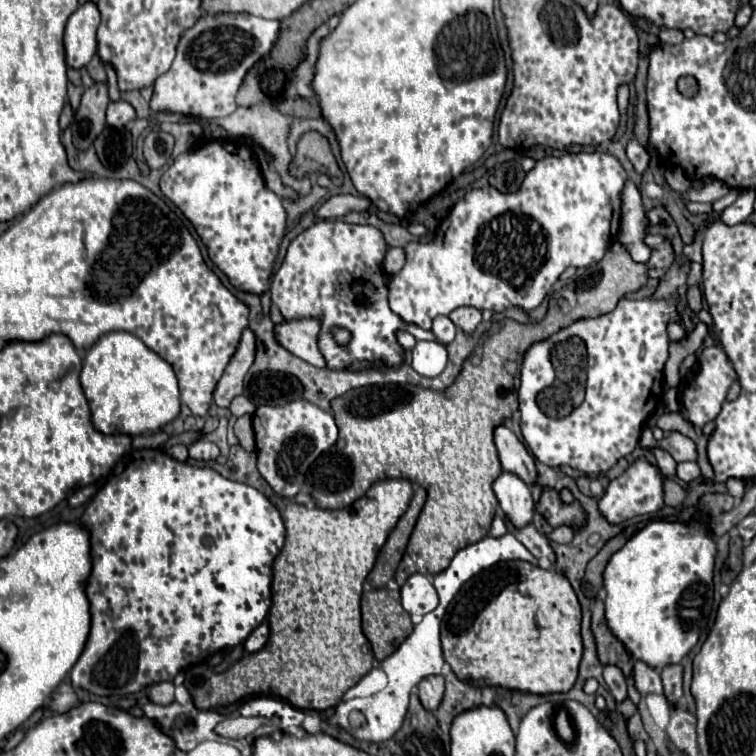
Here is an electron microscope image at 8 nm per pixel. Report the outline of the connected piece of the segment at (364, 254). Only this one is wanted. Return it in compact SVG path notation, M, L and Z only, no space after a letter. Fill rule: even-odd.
M320 219L306 231L302 231L296 239L292 239L286 257L274 275L270 297L272 303L278 305L282 317L286 321L290 319L316 319L320 321L320 333L318 333L318 349L326 359L326 367L332 371L346 371L346 367L354 361L380 361L384 369L398 369L398 359L402 361L402 345L396 339L398 331L408 331L416 339L426 339L426 341L436 341L432 331L420 329L414 323L406 323L400 315L396 315L390 305L388 305L388 283L390 275L382 269L384 255L388 251L388 243L382 235L372 225L350 225L344 221L328 221ZM358 297L366 297L366 301L358 301ZM340 327L350 333L350 341L346 345L340 345L332 337L332 329Z

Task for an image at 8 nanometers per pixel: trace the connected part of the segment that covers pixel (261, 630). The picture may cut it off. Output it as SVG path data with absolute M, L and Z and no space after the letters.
M264 621L264 623L260 623L260 627L256 627L256 629L248 635L248 639L244 641L244 649L246 649L248 653L256 653L256 651L260 651L260 649L264 647L266 641L268 641L268 623Z

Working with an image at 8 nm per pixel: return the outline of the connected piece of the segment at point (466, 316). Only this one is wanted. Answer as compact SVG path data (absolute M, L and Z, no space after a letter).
M458 307L448 317L464 333L472 333L476 329L476 325L482 321L482 313L478 309L474 309L474 307Z

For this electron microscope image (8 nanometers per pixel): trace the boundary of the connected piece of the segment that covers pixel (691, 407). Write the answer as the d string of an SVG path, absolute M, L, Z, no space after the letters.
M712 345L712 347L702 349L702 353L698 357L698 369L696 369L694 377L690 381L682 383L682 387L680 387L682 409L684 409L684 413L688 413L688 421L694 427L704 427L708 421L714 421L716 419L716 415L720 413L722 403L726 399L728 387L732 385L734 379L736 379L736 371L730 365L726 353L718 345Z

